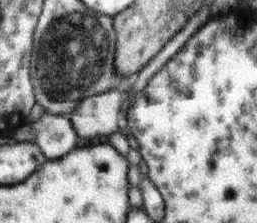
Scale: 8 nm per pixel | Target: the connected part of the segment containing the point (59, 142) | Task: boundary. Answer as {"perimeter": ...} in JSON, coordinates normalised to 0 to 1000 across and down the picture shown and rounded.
{"perimeter":[[[167,498],[152,529],[121,538],[113,556],[132,641],[156,659],[183,717],[257,700],[296,659],[296,605],[249,516],[218,525],[218,511],[187,516],[187,502]]]}

